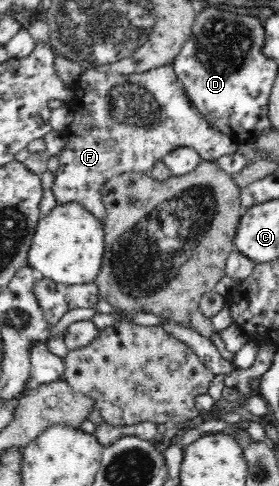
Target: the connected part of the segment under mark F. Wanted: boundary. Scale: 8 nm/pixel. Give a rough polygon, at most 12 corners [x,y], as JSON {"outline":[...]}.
{"outline":[[170,63],[84,66],[51,189],[104,223],[100,191],[178,147],[238,144],[189,104]]}

